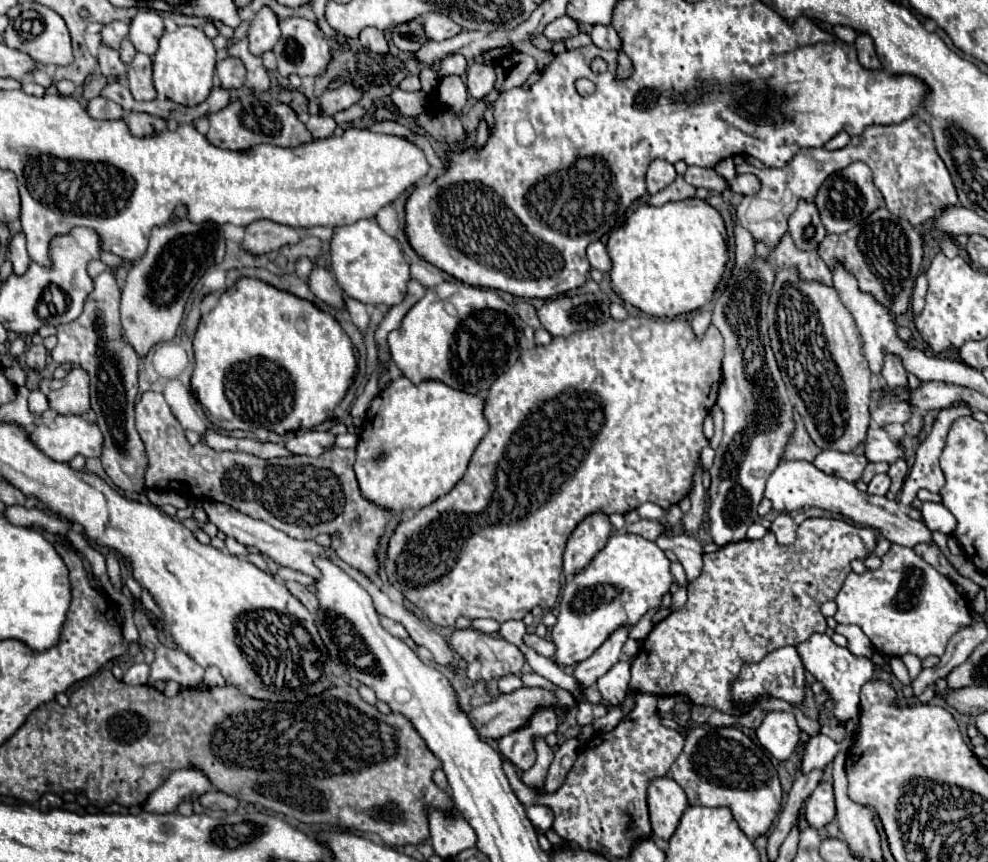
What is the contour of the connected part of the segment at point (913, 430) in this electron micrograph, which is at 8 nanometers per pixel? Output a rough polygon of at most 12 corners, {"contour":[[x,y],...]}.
{"contour":[[913,413],[907,421],[905,433],[915,437],[921,433],[925,421],[923,415]]}

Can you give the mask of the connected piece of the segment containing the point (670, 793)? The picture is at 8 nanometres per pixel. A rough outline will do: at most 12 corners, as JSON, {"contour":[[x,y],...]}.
{"contour":[[669,775],[649,781],[653,835],[669,839],[687,807]]}

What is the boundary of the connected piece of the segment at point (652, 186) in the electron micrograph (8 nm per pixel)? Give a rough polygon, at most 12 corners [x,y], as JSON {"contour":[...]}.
{"contour":[[655,159],[647,171],[647,193],[663,191],[675,181],[671,163]]}

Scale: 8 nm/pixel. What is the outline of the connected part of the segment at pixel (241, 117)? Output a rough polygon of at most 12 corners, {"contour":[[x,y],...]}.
{"contour":[[255,95],[209,115],[209,141],[229,151],[299,147],[313,135],[283,103]]}

